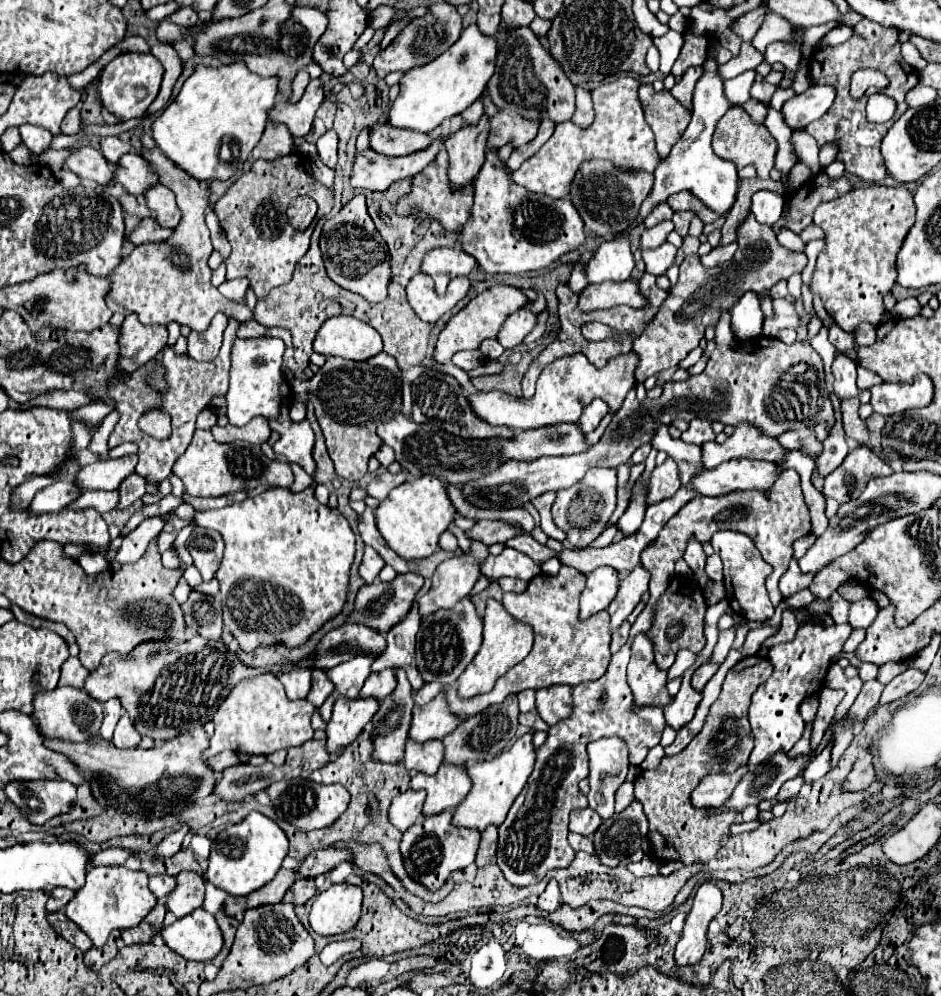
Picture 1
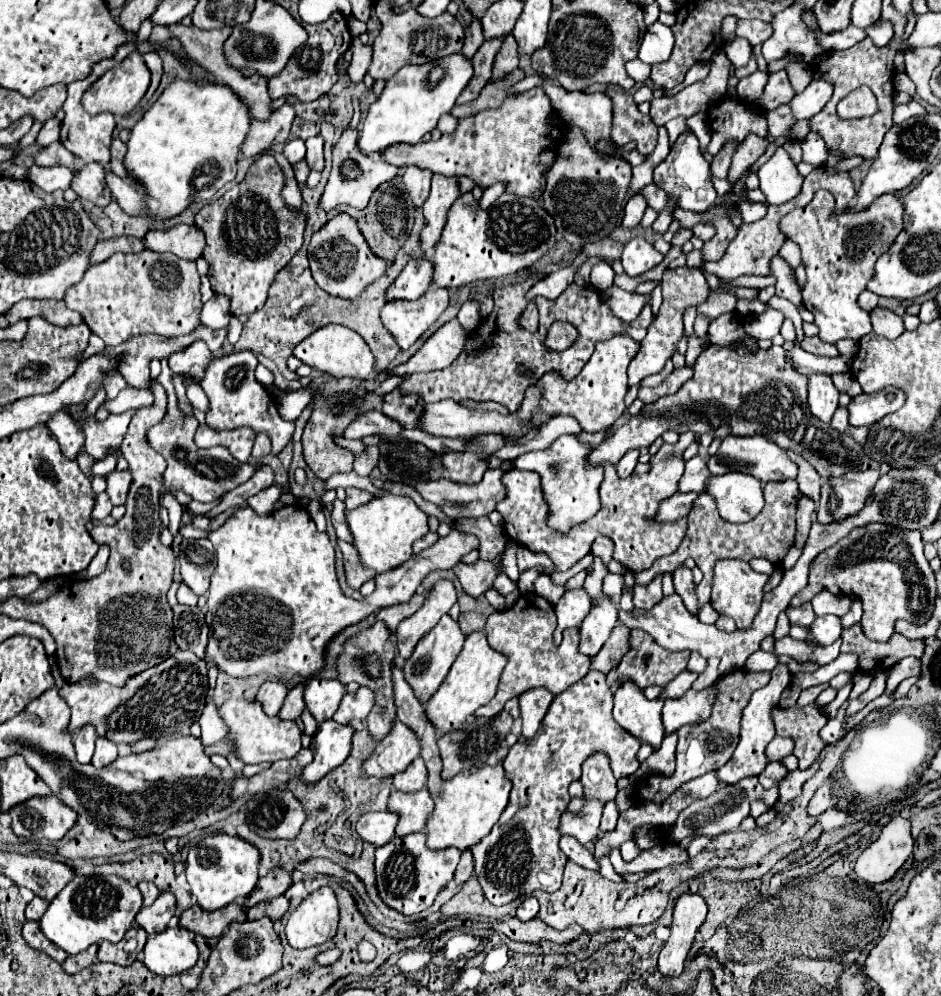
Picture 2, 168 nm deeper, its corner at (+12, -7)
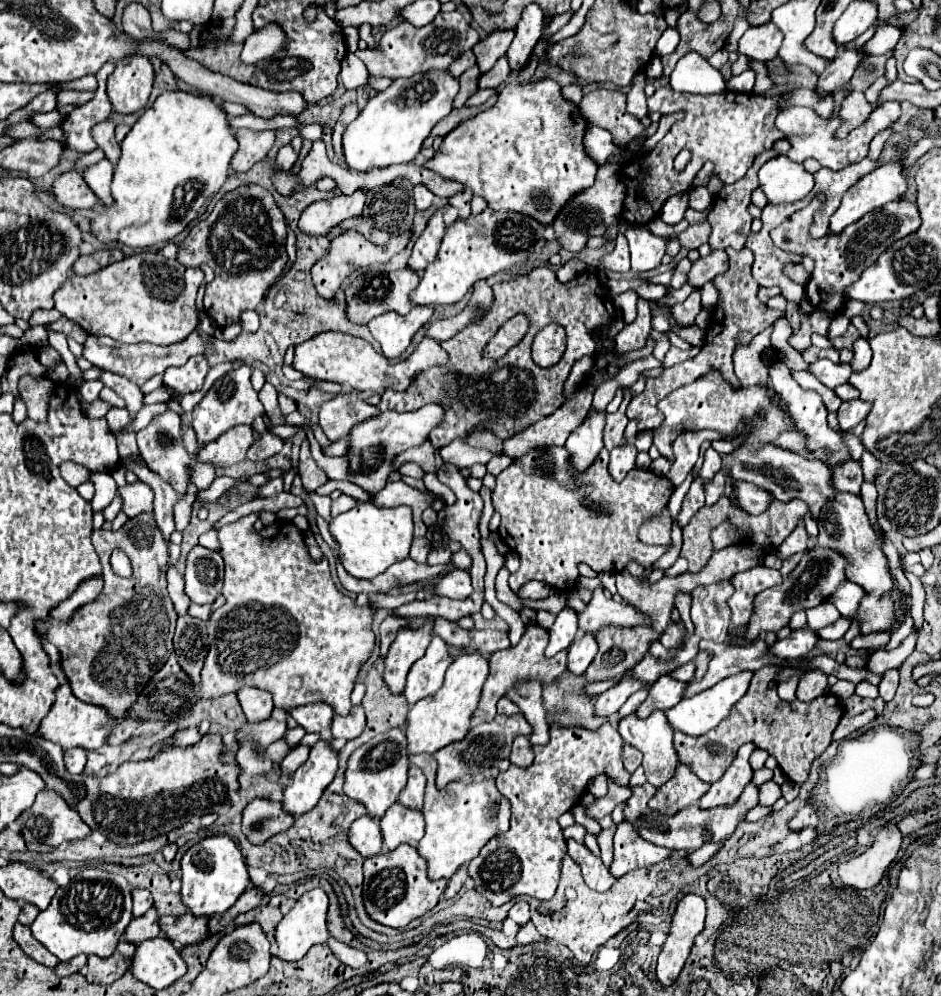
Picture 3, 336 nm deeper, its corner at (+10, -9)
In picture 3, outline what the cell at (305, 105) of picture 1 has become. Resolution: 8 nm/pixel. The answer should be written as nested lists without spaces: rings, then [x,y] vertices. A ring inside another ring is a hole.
[[[242,128],[242,130],[236,132],[236,138],[238,138],[240,146],[238,146],[238,152],[232,158],[232,170],[246,172],[256,162],[266,158],[266,154],[270,152],[272,144],[276,142],[276,130],[254,132],[254,130]]]

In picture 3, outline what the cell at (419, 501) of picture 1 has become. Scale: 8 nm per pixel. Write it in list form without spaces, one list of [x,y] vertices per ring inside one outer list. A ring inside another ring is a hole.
[[[358,502],[352,510],[338,514],[330,522],[330,532],[340,544],[340,558],[348,574],[354,578],[376,578],[386,568],[408,558],[410,542],[414,536],[412,512],[408,506],[380,508],[372,502]]]

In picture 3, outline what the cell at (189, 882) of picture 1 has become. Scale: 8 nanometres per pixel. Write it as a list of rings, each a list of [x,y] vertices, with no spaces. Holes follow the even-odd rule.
[[[152,906],[146,914],[142,914],[142,916],[138,916],[138,918],[132,918],[130,926],[128,926],[126,932],[124,932],[124,938],[126,938],[128,942],[132,942],[132,944],[140,944],[140,942],[144,942],[144,940],[150,940],[150,938],[158,936],[158,934],[160,934],[160,924],[158,924],[158,920],[160,920],[160,914],[158,914],[158,910]]]

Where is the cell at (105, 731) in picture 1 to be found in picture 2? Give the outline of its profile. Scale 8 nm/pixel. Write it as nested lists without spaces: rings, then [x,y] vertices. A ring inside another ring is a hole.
[[[86,726],[80,728],[74,736],[72,736],[72,744],[76,748],[76,760],[80,764],[88,764],[92,754],[94,754],[94,742],[96,742],[96,732],[94,726]]]

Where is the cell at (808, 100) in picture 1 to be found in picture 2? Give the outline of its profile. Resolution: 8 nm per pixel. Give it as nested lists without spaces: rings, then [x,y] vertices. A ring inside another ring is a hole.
[[[812,80],[804,92],[796,94],[794,100],[790,102],[790,108],[792,108],[792,114],[796,120],[808,120],[812,116],[816,116],[824,106],[826,102],[832,98],[832,84],[828,80]]]

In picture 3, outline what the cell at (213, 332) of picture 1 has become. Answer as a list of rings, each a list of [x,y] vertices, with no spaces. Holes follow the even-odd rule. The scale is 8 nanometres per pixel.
[[[198,354],[190,358],[184,366],[168,368],[164,372],[164,384],[174,390],[176,394],[188,394],[194,390],[200,390],[204,384],[204,378],[208,374],[208,360],[204,354]]]

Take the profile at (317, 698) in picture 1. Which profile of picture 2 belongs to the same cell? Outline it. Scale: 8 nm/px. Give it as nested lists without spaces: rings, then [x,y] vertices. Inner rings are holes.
[[[298,686],[298,688],[292,688],[284,700],[284,706],[278,714],[278,718],[282,720],[296,720],[302,710],[304,710],[304,700],[302,700],[302,692],[304,692],[304,686]]]

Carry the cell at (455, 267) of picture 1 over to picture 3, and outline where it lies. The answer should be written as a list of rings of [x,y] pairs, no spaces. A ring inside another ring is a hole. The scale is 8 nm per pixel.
[[[358,270],[354,272],[346,282],[344,282],[344,292],[346,292],[346,304],[348,304],[348,314],[352,322],[358,324],[368,324],[372,318],[384,314],[384,312],[398,312],[398,314],[408,314],[410,308],[414,306],[410,300],[410,292],[418,286],[420,276],[410,270],[396,270],[396,272],[384,272],[378,274],[374,270]]]

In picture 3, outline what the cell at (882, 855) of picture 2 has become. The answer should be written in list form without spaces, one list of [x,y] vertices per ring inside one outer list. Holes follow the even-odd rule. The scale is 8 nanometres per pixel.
[[[886,824],[878,832],[872,848],[868,848],[860,856],[846,860],[838,866],[840,880],[846,886],[856,888],[856,890],[878,886],[880,880],[884,878],[888,866],[896,860],[900,844],[902,844],[902,834],[900,834],[898,826]]]

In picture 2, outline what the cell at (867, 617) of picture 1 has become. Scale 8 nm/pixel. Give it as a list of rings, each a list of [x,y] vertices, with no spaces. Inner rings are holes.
[[[820,616],[808,626],[806,642],[816,644],[816,646],[828,646],[828,644],[836,642],[840,638],[840,634],[842,634],[840,618],[836,618],[836,616]]]

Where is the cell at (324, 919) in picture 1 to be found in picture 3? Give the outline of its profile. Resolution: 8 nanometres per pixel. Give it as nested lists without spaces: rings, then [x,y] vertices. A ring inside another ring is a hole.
[[[322,888],[306,892],[294,908],[278,922],[276,926],[276,940],[278,940],[278,958],[282,960],[300,960],[312,946],[328,944],[334,940],[328,932],[328,896]]]

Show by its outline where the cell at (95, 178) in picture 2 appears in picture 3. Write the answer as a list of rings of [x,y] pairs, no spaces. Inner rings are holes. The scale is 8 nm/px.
[[[74,170],[54,180],[52,192],[56,200],[66,208],[94,208],[98,202],[98,196],[94,196],[90,186],[86,186],[86,182],[82,180],[82,174]]]

